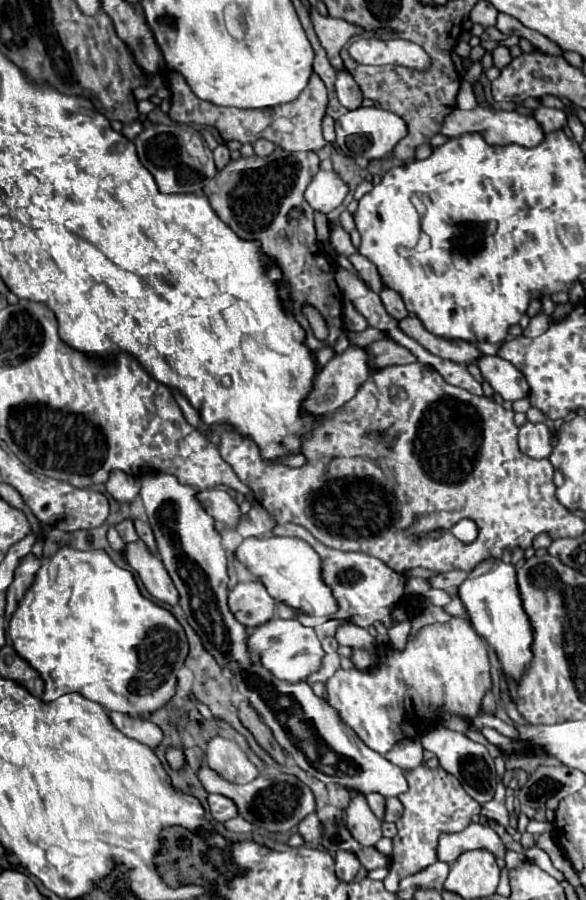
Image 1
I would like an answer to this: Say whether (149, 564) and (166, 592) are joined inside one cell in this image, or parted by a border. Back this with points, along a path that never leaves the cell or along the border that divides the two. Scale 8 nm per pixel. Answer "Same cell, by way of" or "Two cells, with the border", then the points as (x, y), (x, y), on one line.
Same cell, by way of (159, 574)

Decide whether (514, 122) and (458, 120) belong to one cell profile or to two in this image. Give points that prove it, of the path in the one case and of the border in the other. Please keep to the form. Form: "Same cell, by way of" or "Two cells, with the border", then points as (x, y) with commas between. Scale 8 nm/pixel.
Same cell, by way of (512, 118)

